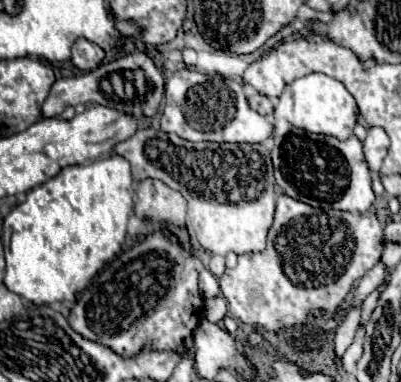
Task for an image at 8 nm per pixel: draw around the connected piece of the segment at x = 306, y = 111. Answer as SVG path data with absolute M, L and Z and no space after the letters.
M309 74L293 80L283 88L281 96L275 102L273 116L285 118L293 126L305 128L307 132L313 134L329 134L339 140L347 140L353 134L359 110L355 98L347 92L347 88L339 80L325 74Z

